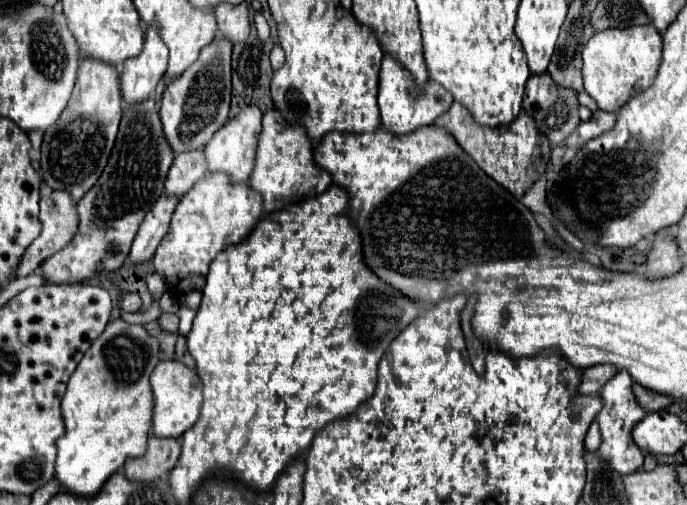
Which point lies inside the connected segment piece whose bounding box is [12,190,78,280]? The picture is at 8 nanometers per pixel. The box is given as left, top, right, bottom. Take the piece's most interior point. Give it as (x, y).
(58, 214)

